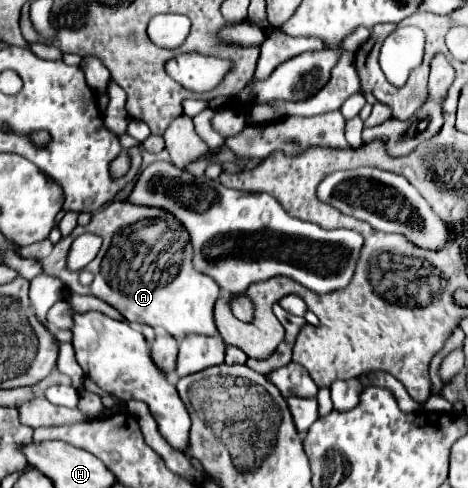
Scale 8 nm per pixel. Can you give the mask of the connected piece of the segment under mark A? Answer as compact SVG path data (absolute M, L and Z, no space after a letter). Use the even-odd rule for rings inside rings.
M112 201L104 209L96 211L92 219L94 217L96 227L76 227L68 237L62 237L58 243L44 239L28 247L16 247L16 251L24 258L38 257L38 261L44 265L44 275L60 279L70 293L94 295L106 301L108 305L116 307L130 323L144 323L154 329L160 327L178 341L188 335L218 335L212 309L220 295L220 287L210 277L198 273L192 267L192 247L188 233L170 213L156 207L140 207L126 201ZM138 211L142 211L142 221L138 221ZM82 233L94 233L102 237L102 247L98 255L86 265L86 269L94 273L94 281L88 287L80 285L78 273L66 269L68 247L72 245L72 239Z

